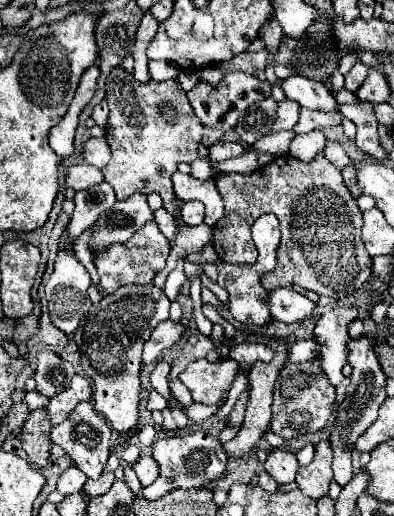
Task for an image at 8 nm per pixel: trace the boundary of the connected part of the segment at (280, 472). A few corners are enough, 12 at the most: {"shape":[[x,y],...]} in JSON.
{"shape":[[275,449],[265,471],[279,483],[293,483],[297,459],[291,451]]}

